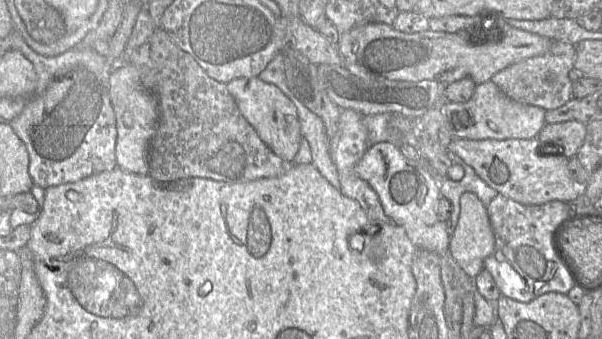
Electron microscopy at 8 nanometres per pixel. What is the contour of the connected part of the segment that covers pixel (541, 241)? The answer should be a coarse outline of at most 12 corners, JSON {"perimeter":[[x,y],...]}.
{"perimeter":[[567,202],[486,209],[484,260],[501,295],[523,303],[573,283],[552,248]]}

